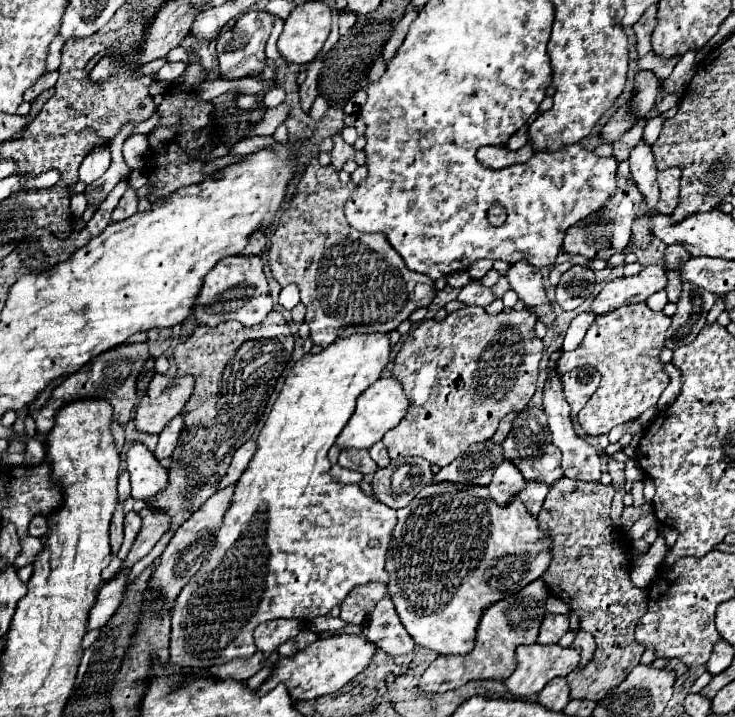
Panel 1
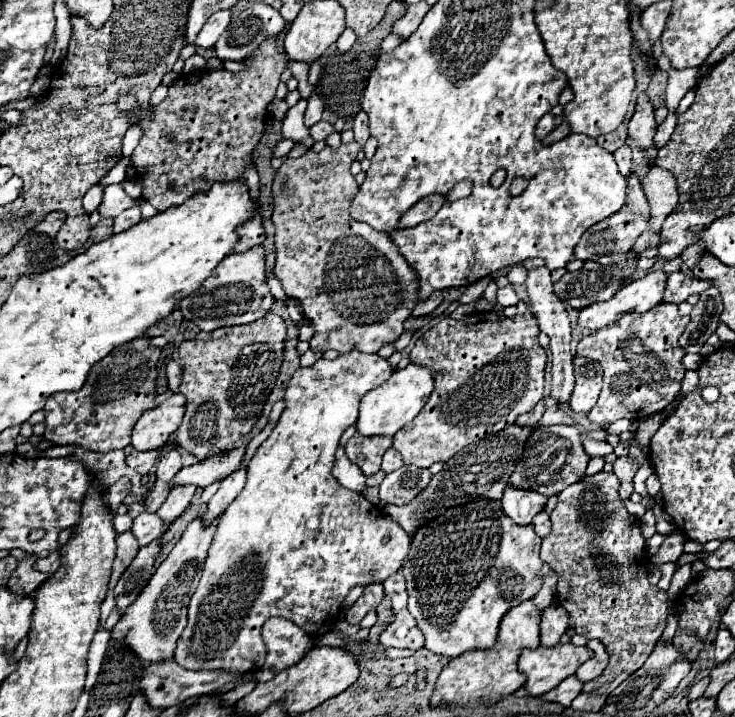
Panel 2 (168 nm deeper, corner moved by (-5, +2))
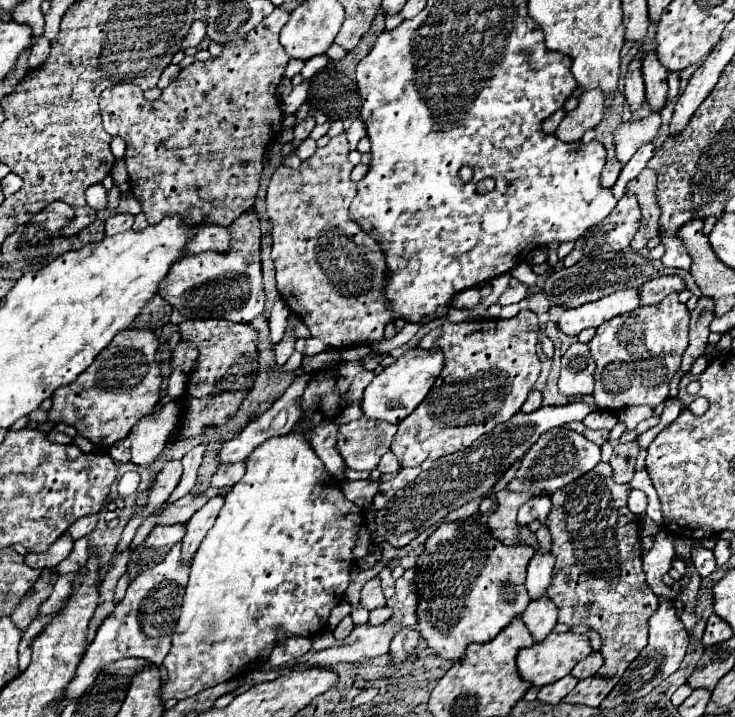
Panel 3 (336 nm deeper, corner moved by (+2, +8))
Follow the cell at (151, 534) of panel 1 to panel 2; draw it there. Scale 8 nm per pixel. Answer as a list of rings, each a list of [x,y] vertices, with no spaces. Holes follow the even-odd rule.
[[[177,486],[177,488],[173,488],[173,492],[171,492],[171,496],[167,496],[163,508],[159,508],[159,512],[157,512],[163,518],[165,526],[169,526],[175,518],[179,518],[185,512],[185,508],[189,506],[195,490],[197,490],[197,486]]]

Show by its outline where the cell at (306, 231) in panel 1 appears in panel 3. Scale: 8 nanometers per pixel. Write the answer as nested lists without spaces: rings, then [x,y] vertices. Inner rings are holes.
[[[346,132],[330,138],[330,142],[324,148],[316,148],[314,156],[310,156],[308,160],[304,160],[300,164],[300,168],[292,170],[288,166],[278,166],[276,172],[270,178],[268,184],[268,192],[266,192],[266,208],[268,208],[268,216],[272,220],[272,260],[276,266],[276,284],[278,284],[278,292],[284,296],[288,308],[300,316],[300,320],[306,324],[306,328],[310,330],[310,336],[320,338],[326,346],[332,348],[350,348],[350,346],[372,346],[378,342],[384,342],[384,326],[392,320],[392,310],[390,310],[390,302],[386,300],[386,280],[388,280],[388,272],[386,272],[386,260],[384,260],[384,252],[380,250],[378,242],[366,234],[360,226],[356,226],[356,222],[352,222],[349,216],[349,207],[356,196],[356,183],[350,180],[350,172],[352,172],[352,164],[348,162],[348,140],[346,140]]]

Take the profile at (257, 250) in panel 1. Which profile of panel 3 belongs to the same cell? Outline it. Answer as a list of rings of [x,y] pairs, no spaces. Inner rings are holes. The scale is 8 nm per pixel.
[[[200,226],[196,238],[188,244],[186,254],[198,254],[206,250],[224,252],[230,246],[230,226]]]

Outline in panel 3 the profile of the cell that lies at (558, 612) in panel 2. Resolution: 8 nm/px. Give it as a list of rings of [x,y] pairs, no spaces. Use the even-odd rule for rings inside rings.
[[[544,594],[542,598],[534,600],[528,604],[528,608],[522,614],[524,624],[528,626],[528,630],[532,632],[534,640],[540,642],[544,640],[552,628],[556,626],[556,606],[554,602]]]

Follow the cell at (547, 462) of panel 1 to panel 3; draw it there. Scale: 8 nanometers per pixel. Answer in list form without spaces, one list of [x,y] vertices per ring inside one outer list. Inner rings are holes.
[[[560,426],[546,430],[538,442],[524,454],[520,460],[520,466],[516,470],[516,476],[510,480],[506,490],[512,492],[528,492],[528,494],[540,494],[540,492],[554,492],[572,480],[580,478],[588,470],[592,470],[600,462],[600,448],[586,440],[582,434]]]

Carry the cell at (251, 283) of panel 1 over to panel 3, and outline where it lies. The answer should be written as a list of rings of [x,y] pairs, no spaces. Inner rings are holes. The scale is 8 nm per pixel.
[[[254,212],[242,214],[232,226],[232,242],[228,252],[202,252],[188,254],[172,264],[160,296],[168,300],[184,318],[222,318],[232,322],[250,322],[264,310],[264,288],[262,288],[262,264],[260,264],[260,224]]]

